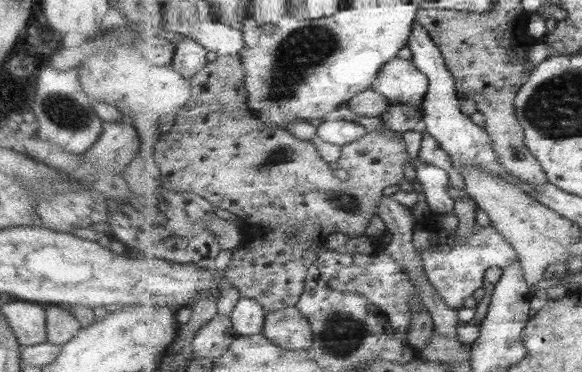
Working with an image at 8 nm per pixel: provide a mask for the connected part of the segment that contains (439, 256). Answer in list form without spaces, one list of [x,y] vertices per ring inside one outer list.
[[[437,221],[430,222],[429,230],[431,236],[430,248],[424,250],[424,252],[420,252],[420,250],[416,248],[416,251],[420,253],[424,271],[426,272],[427,278],[431,281],[433,288],[436,288],[441,293],[444,301],[451,308],[459,309],[463,307],[465,299],[471,296],[478,287],[484,285],[485,275],[490,267],[500,267],[500,269],[506,270],[508,267],[512,266],[512,264],[518,262],[519,255],[515,251],[515,248],[491,225],[487,228],[475,227],[469,240],[463,243],[463,245],[460,245],[458,240],[456,240],[455,231],[448,232],[444,230]]]

